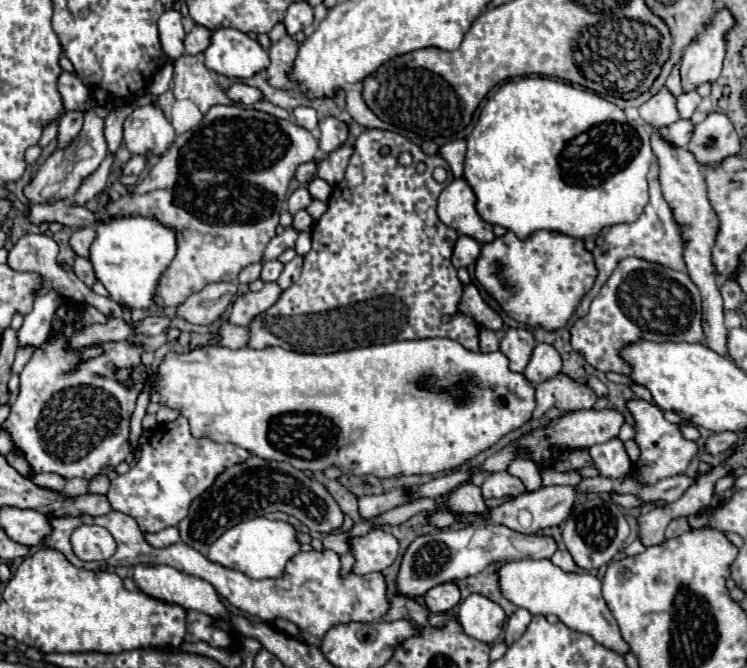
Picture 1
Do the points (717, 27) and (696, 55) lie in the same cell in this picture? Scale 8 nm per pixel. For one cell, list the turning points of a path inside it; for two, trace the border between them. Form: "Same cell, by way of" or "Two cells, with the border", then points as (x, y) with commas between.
Same cell, by way of (707, 41)

